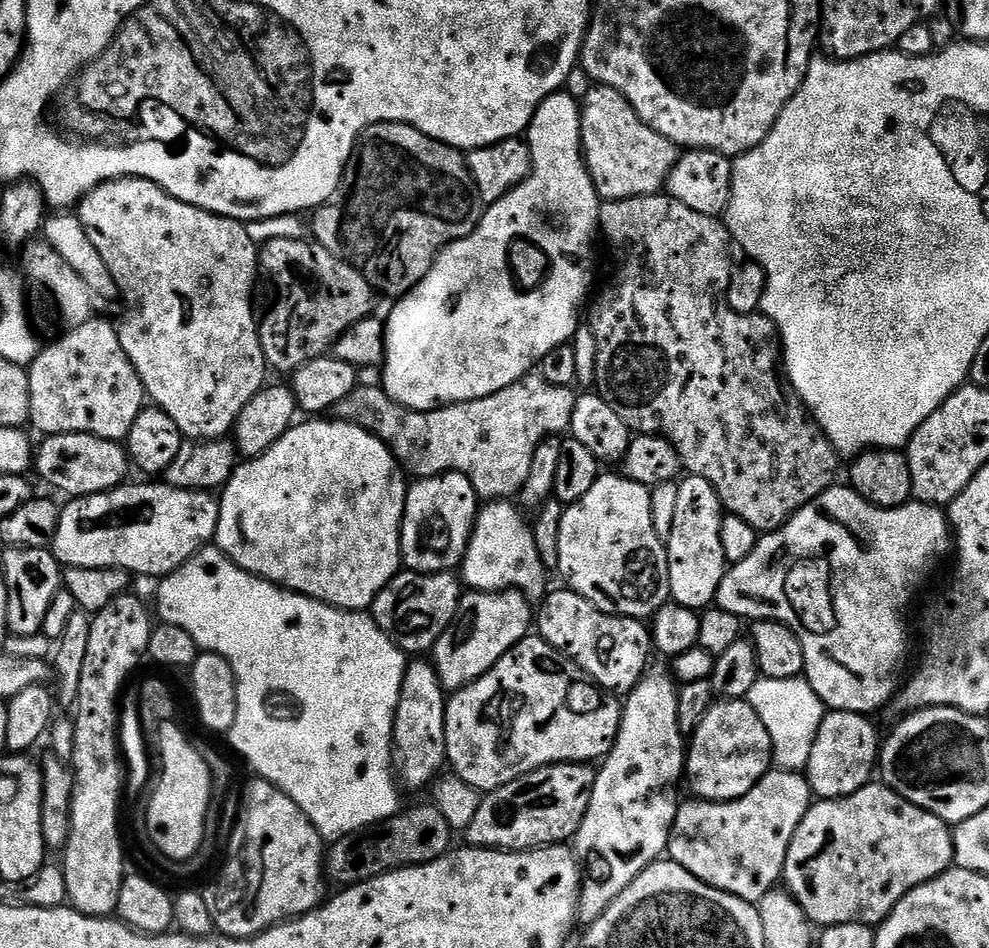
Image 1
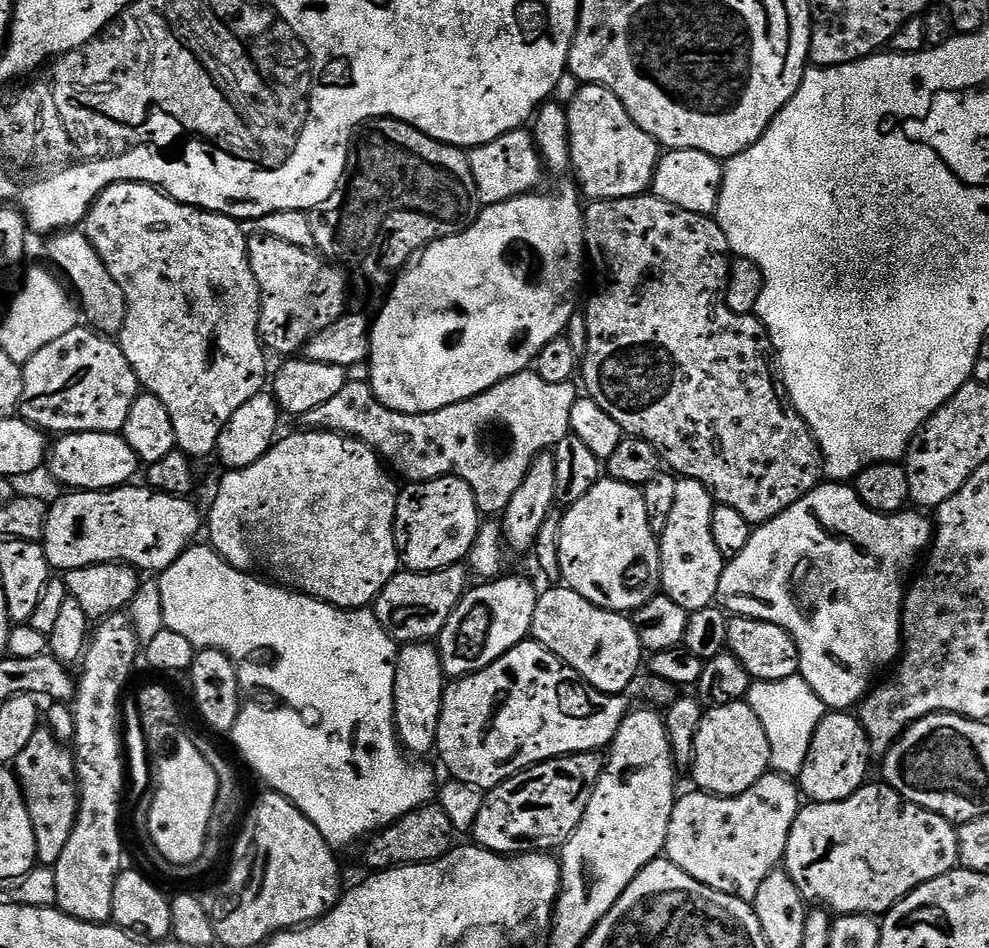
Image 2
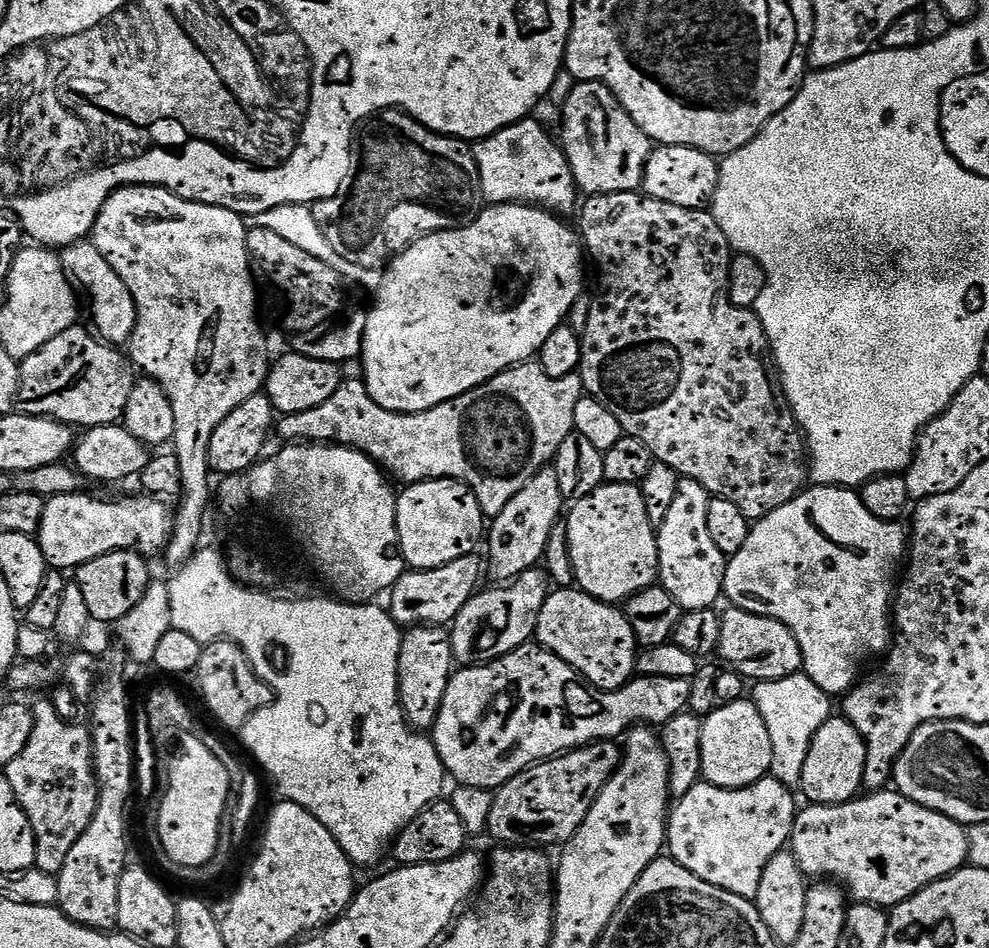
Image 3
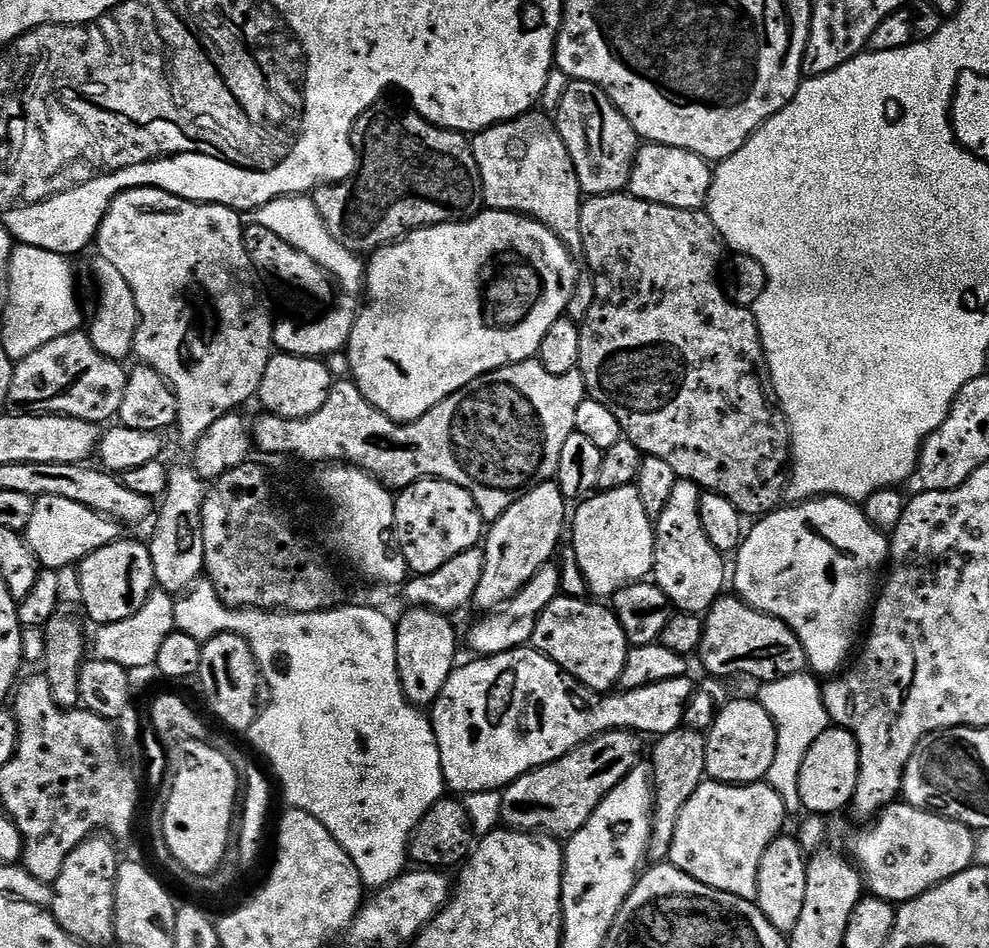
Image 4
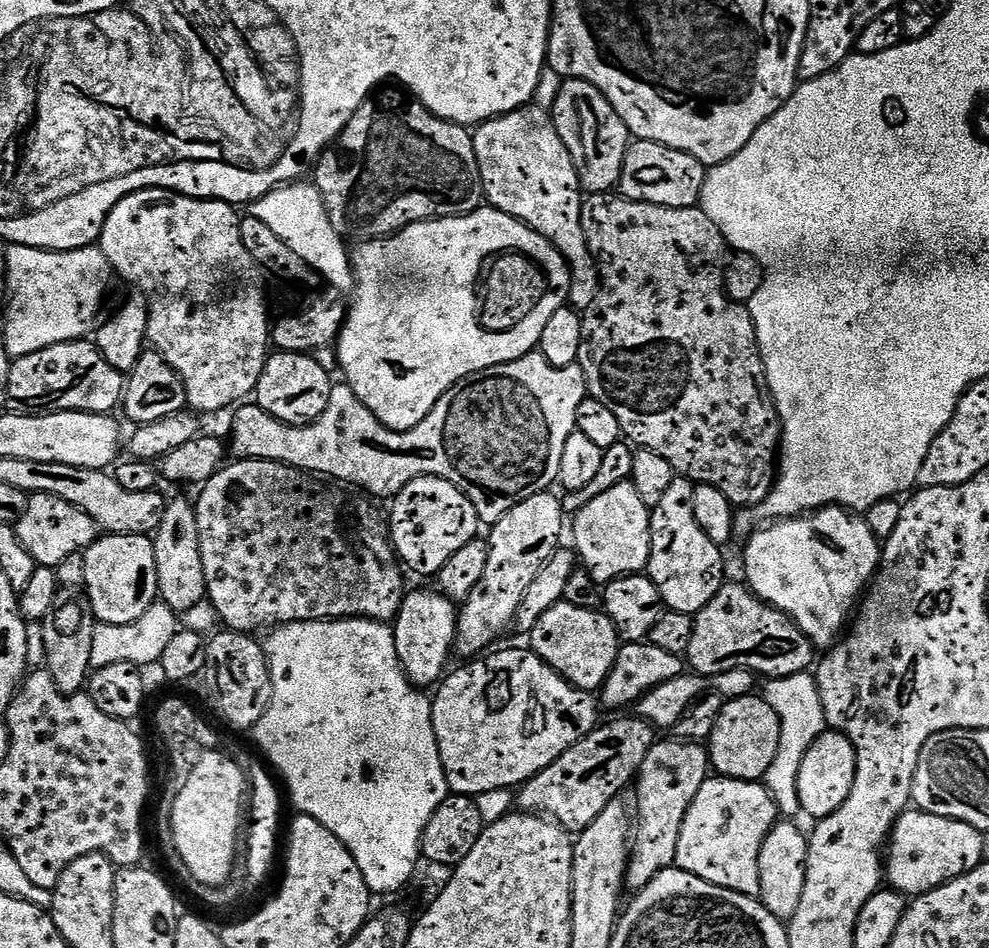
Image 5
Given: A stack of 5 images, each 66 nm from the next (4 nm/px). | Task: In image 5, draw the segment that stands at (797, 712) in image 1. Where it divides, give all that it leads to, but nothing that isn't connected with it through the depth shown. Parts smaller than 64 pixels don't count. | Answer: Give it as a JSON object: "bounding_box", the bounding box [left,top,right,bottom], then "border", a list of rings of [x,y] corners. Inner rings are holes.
{"bounding_box":[766,671,826,818],"border":[[[811,671],[799,672],[793,676],[777,676],[776,700],[780,713],[780,741],[778,754],[770,766],[766,777],[766,787],[776,802],[777,813],[784,818],[796,818],[801,815],[798,802],[798,770],[802,770],[802,758],[806,750],[826,731],[822,698],[818,694],[815,675]]]}

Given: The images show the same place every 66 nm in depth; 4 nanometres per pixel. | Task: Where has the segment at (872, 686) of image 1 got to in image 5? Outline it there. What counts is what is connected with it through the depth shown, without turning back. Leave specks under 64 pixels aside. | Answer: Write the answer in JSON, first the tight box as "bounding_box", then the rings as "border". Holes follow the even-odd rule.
{"bounding_box":[743,506,882,650],"border":[[[839,506],[818,508],[815,512],[810,512],[803,516],[780,518],[769,524],[772,524],[769,528],[764,528],[761,532],[754,533],[753,536],[749,538],[748,545],[744,548],[745,577],[743,576],[743,579],[758,599],[764,601],[765,604],[771,604],[772,607],[777,608],[779,612],[786,613],[787,616],[790,617],[790,619],[800,628],[800,632],[806,634],[810,638],[813,648],[817,650],[831,649],[833,645],[837,643],[838,637],[841,633],[845,631],[846,625],[849,623],[850,617],[853,615],[858,601],[865,595],[866,589],[871,585],[880,567],[880,554],[882,551],[881,541],[871,532],[870,526],[867,525],[863,515],[853,514]]]}

